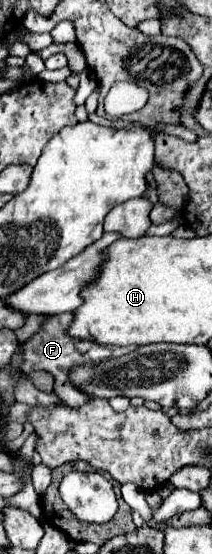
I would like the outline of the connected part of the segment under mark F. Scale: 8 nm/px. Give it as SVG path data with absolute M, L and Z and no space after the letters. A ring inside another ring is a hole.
M63 313L63 315L53 315L49 317L41 331L35 333L25 345L23 345L23 357L25 357L25 363L21 365L21 371L23 373L31 373L31 371L47 371L51 375L55 375L55 393L61 397L61 401L67 405L67 407L81 407L83 403L91 401L93 397L75 389L75 385L71 383L69 379L69 373L73 367L77 365L89 365L89 363L101 363L101 361L107 361L115 355L115 347L109 347L109 345L99 345L95 341L87 341L87 339L77 339L77 337L71 337L67 333L67 329L71 327L71 321L73 321L73 313Z

